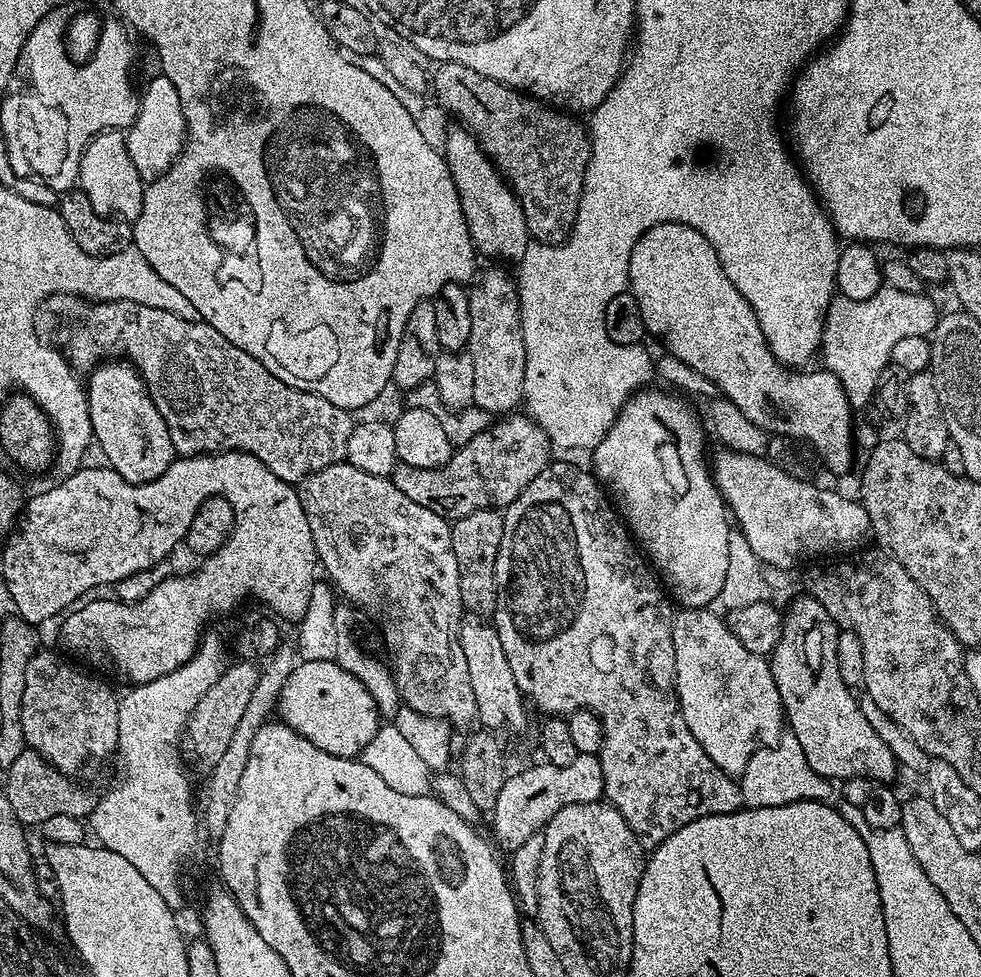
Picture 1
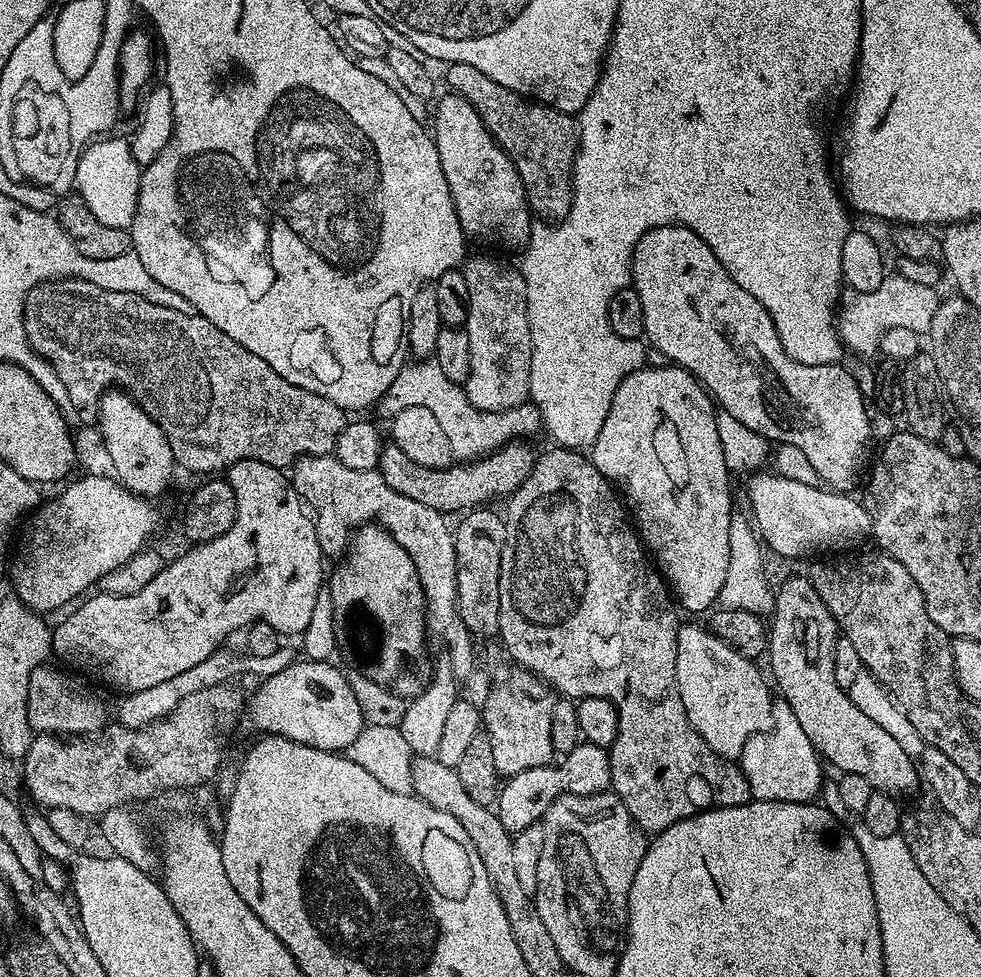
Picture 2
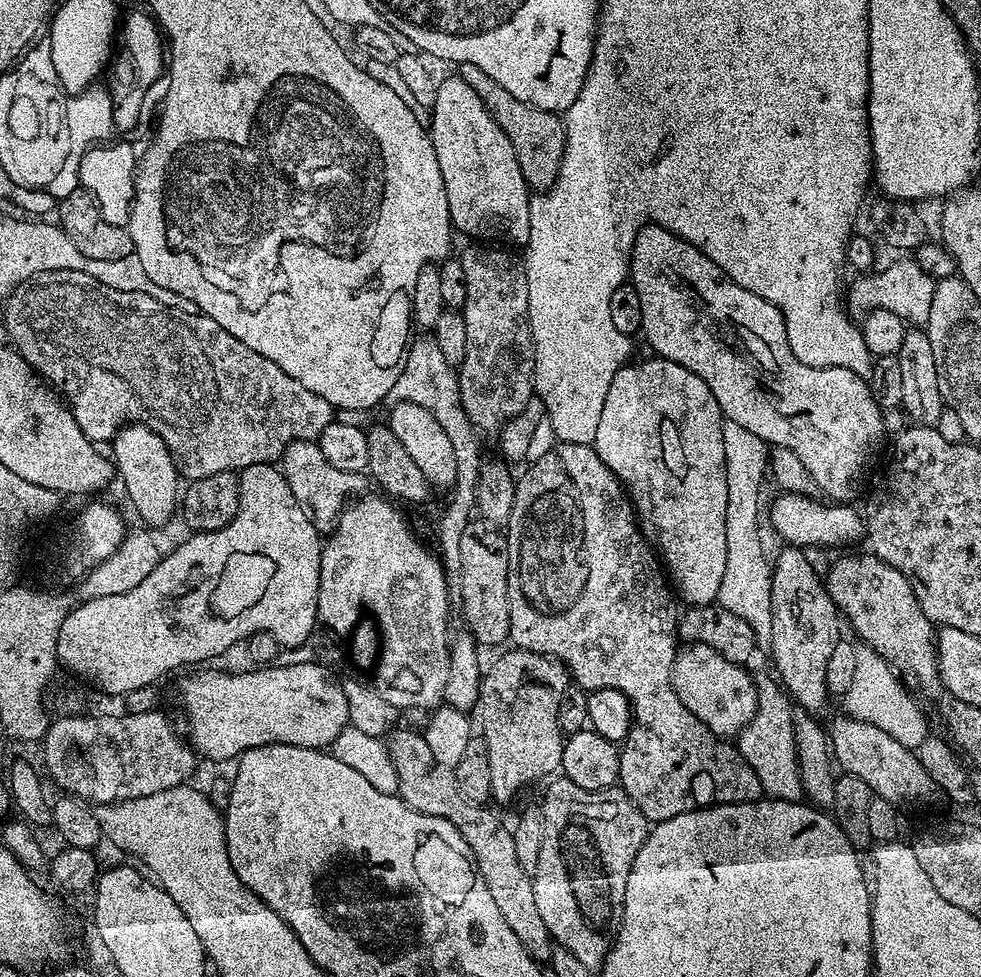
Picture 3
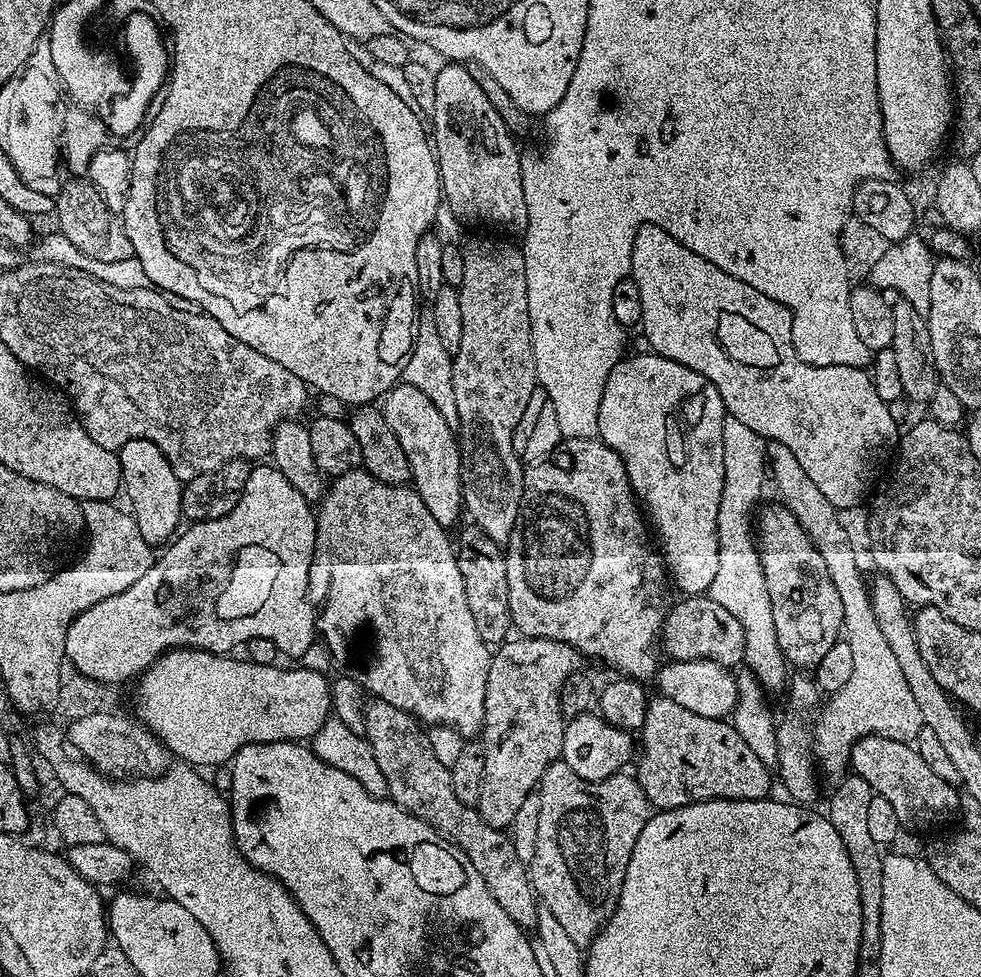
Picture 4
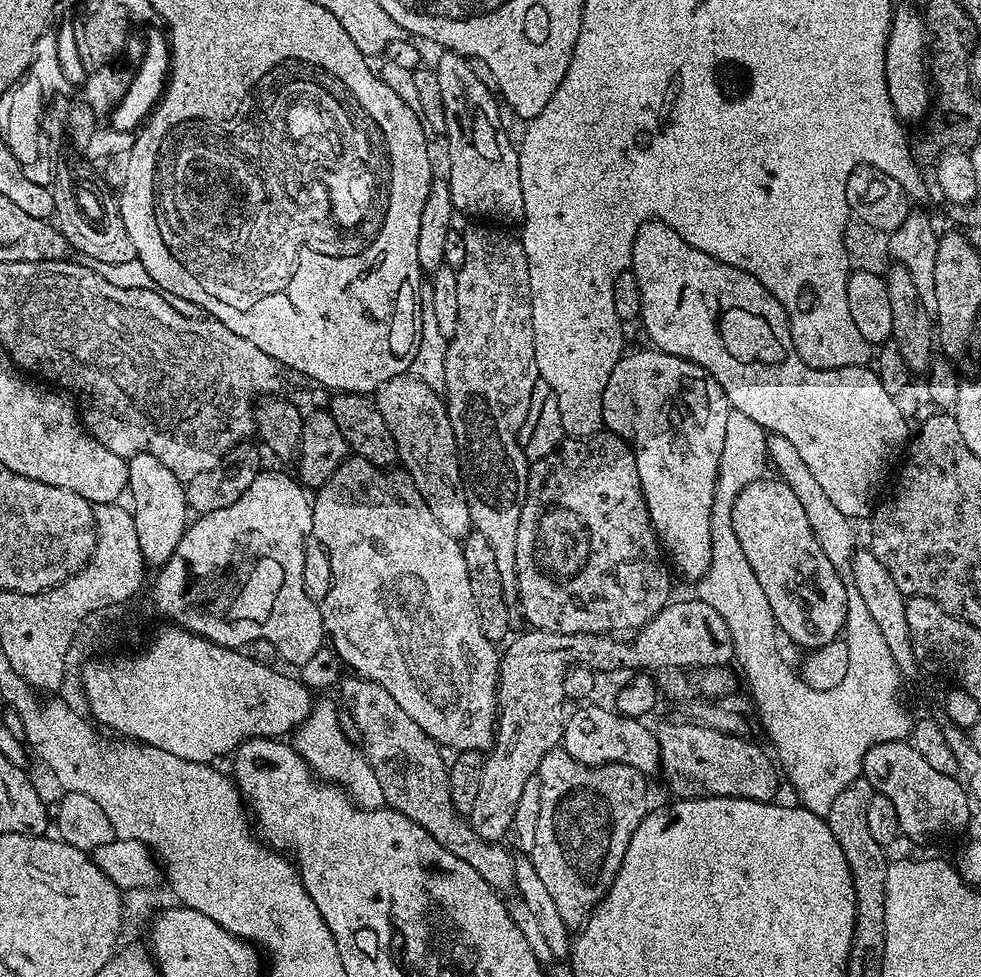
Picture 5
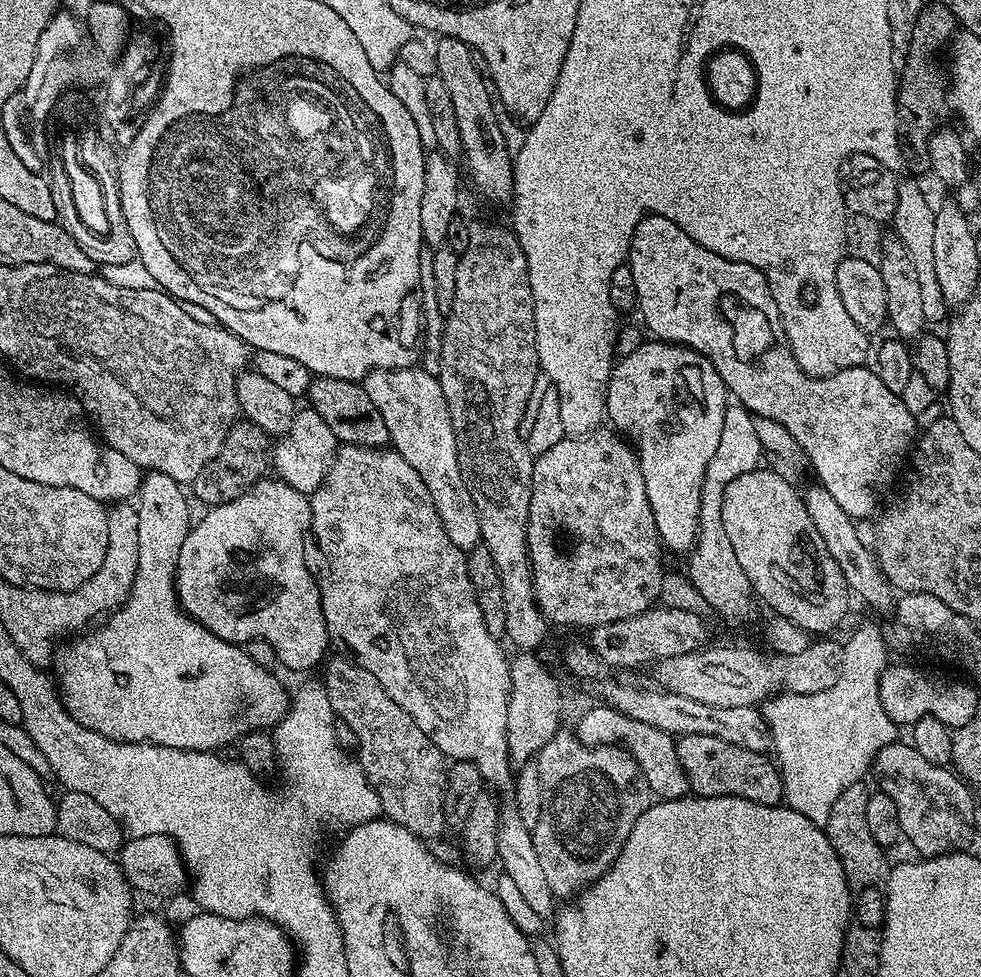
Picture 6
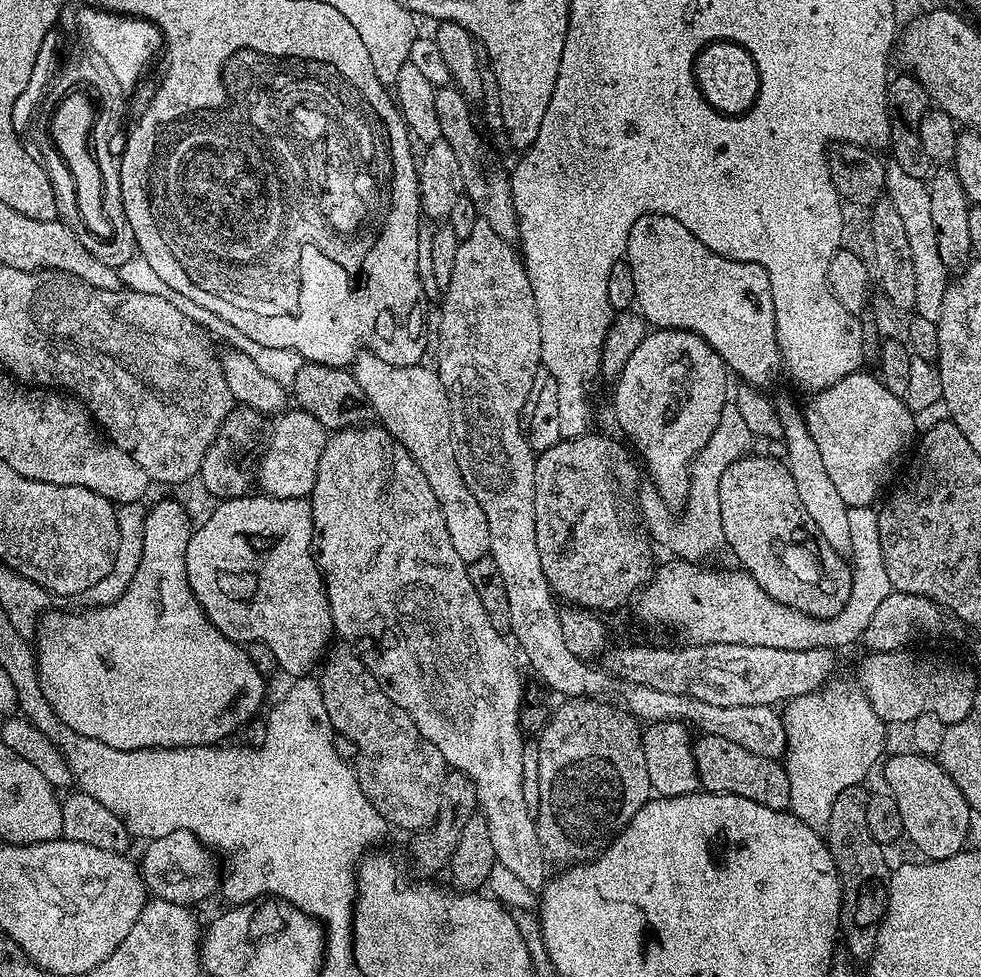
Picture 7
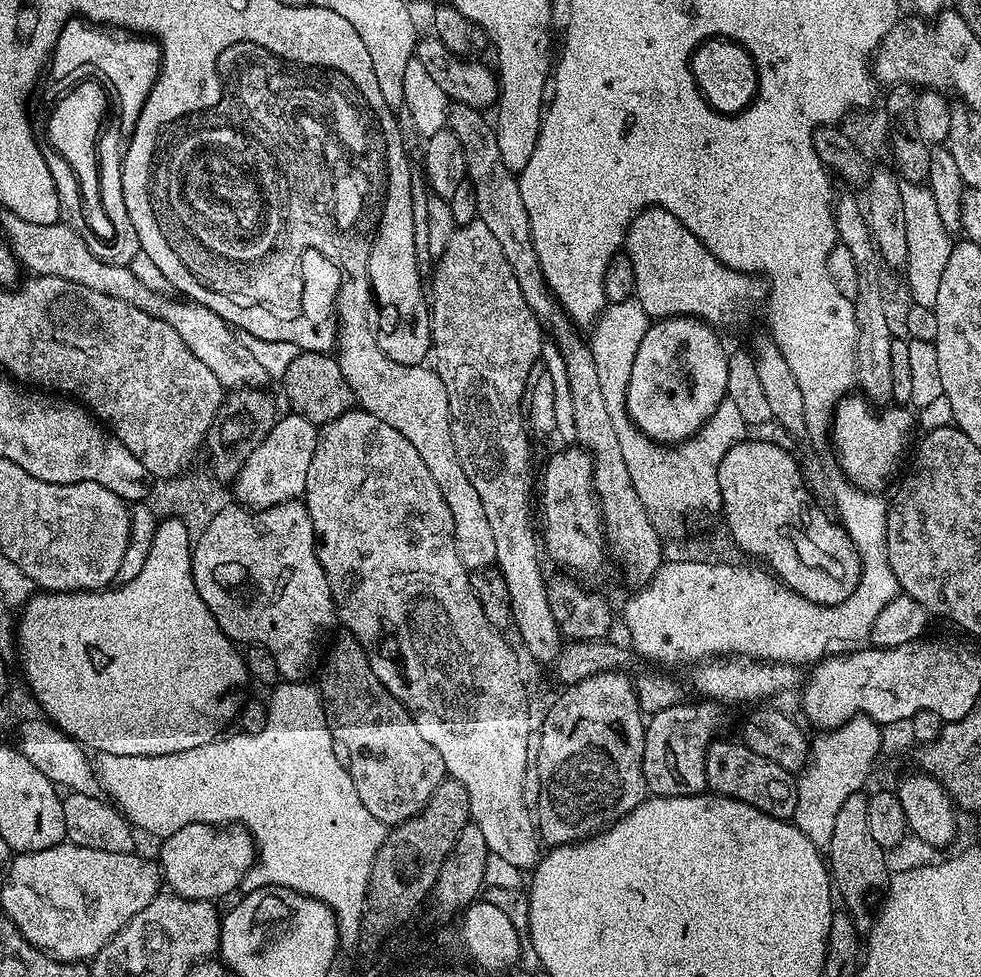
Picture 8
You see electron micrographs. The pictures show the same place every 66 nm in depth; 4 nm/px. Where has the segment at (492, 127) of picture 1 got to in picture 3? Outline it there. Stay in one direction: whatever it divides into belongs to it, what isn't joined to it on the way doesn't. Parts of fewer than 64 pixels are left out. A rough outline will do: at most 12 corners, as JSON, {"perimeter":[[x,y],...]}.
{"perimeter":[[461,64],[498,122],[529,189],[547,190],[564,157],[563,119],[518,102]]}

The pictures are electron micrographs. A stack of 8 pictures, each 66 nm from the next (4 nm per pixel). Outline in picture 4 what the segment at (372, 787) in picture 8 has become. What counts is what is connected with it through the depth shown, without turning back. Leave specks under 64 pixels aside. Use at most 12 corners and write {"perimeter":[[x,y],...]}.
{"perimeter":[[363,705],[387,799],[482,874],[494,902],[535,929],[538,897],[507,831],[458,802],[421,721]]}

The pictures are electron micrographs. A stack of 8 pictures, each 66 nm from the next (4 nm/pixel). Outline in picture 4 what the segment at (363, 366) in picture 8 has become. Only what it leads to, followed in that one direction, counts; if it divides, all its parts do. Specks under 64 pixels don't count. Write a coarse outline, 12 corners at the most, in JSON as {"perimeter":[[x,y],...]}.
{"perimeter":[[420,390],[384,393],[411,483],[438,526],[465,506],[460,441]]}

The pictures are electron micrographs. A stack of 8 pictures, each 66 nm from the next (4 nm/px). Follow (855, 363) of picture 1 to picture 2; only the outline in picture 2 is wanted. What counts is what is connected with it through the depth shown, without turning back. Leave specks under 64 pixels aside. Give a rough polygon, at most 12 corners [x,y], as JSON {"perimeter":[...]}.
{"perimeter":[[889,275],[876,290],[845,287],[837,332],[876,354],[890,329],[926,334],[937,289]]}

